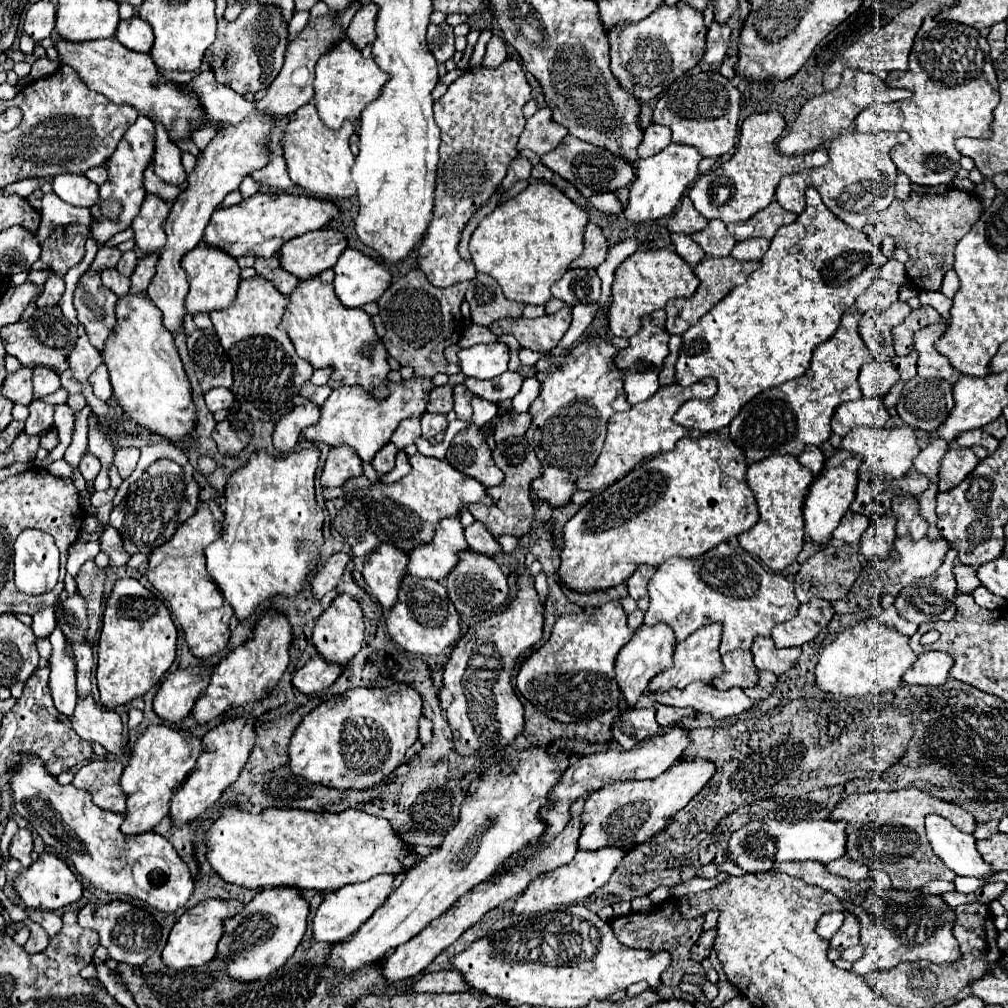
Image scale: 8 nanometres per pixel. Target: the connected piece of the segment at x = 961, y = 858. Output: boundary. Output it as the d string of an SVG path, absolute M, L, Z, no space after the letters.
M927 815L925 829L927 829L927 839L933 847L933 853L949 869L953 869L957 875L975 877L983 883L991 881L995 871L977 853L973 835L959 831L949 819L939 815Z

